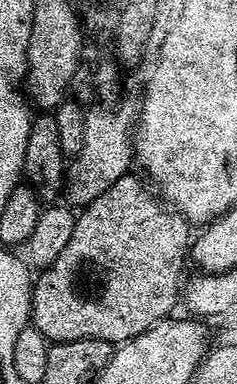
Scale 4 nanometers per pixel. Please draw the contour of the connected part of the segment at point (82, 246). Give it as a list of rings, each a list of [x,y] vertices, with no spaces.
[[[130,171],[123,174],[117,182],[108,187],[107,191],[103,191],[90,205],[86,205],[76,214],[74,230],[71,231],[71,237],[67,241],[67,245],[53,263],[40,270],[41,278],[38,276],[34,280],[31,325],[32,328],[39,330],[50,343],[78,341],[79,339],[99,339],[110,343],[134,341],[136,337],[143,335],[153,325],[158,325],[160,321],[166,320],[172,314],[169,312],[173,309],[173,285],[179,284],[178,286],[180,286],[182,284],[181,272],[184,271],[185,261],[187,265],[187,258],[191,253],[191,233],[189,237],[191,226],[176,209],[166,204],[140,176],[137,178],[135,173]]]

